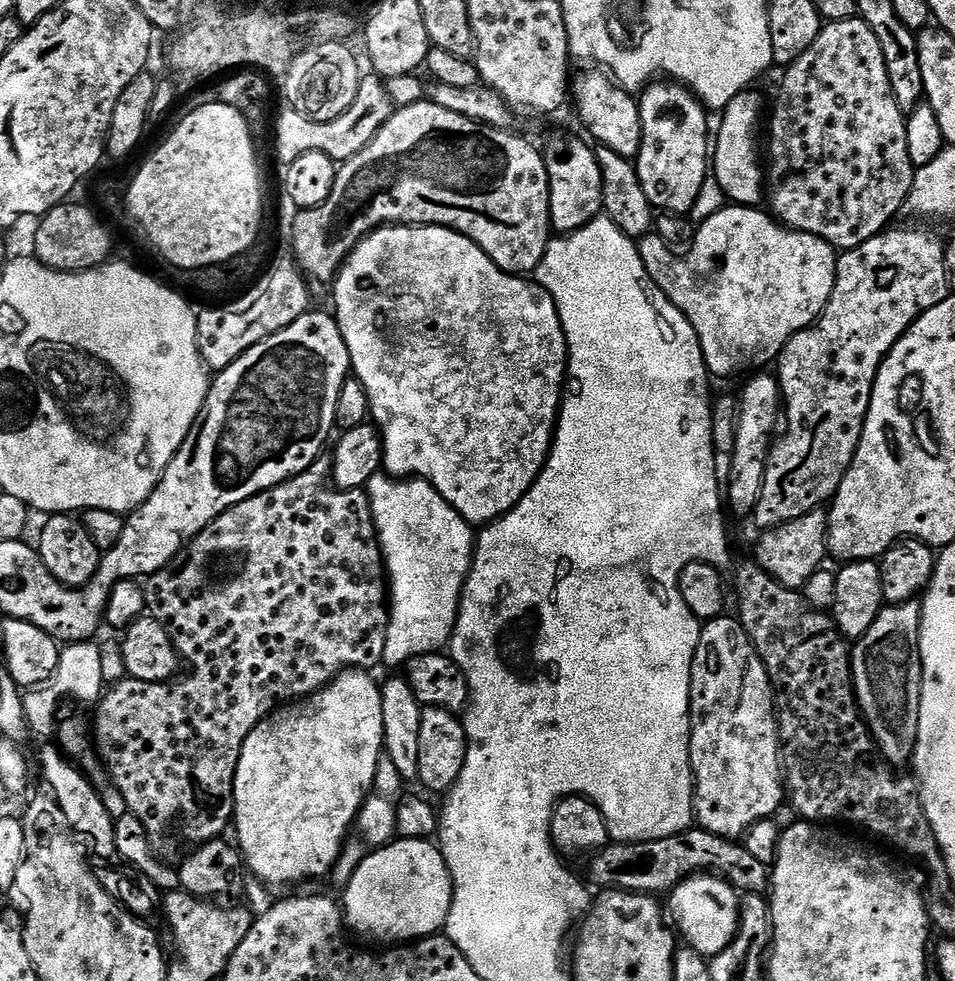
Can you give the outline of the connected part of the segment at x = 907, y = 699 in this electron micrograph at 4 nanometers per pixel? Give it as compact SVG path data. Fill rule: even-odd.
M919 599L907 600L905 604L890 604L881 608L874 626L851 645L852 688L856 692L856 704L868 725L868 733L881 756L893 766L906 765L913 759L918 738L918 710L922 690L922 658L920 657L920 609Z

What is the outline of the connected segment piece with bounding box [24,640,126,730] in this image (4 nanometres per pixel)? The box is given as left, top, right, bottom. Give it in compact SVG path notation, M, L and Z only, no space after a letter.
M83 640L77 644L70 644L60 649L60 661L58 670L49 678L46 684L40 685L35 690L24 692L24 709L28 719L29 729L52 728L56 724L56 707L60 704L63 696L73 696L89 706L95 705L105 691L107 682L115 682L125 679L124 663L120 653L119 643L113 642L101 650L96 642Z

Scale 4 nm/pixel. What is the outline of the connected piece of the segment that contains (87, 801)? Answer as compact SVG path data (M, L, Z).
M59 747L44 748L40 752L40 772L44 775L44 784L60 813L64 816L64 823L77 837L85 836L92 840L92 848L104 860L117 859L114 846L114 821L112 815L106 810L103 795L75 768L64 761L65 753Z

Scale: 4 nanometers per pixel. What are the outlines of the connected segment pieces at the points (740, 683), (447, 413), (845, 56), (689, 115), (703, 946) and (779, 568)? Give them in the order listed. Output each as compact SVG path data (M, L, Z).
M735 615L709 620L700 629L698 650L690 678L690 766L694 781L694 820L710 834L739 841L750 826L775 817L786 800L780 762L780 725L776 723L776 701L762 658L754 650L746 630Z
M390 224L369 232L344 261L332 290L336 299L336 324L342 330L346 350L350 350L351 375L366 390L371 423L380 429L380 441L384 447L383 471L393 478L425 480L442 494L442 498L446 498L446 502L450 502L450 506L454 506L454 510L458 510L467 524L473 526L491 524L518 506L530 486L534 486L552 451L552 438L568 374L566 334L554 298L550 298L548 291L523 275L503 272L473 240L452 228L439 228L437 224Z
M859 18L850 20L833 20L821 27L818 38L806 54L802 54L794 63L787 65L784 81L780 84L780 93L776 96L776 109L772 112L772 165L766 168L766 196L772 199L770 212L785 228L796 232L814 234L831 244L837 250L851 250L862 246L870 238L880 235L893 223L900 208L905 207L912 183L916 177L916 167L910 160L907 150L907 119L902 110L898 110L898 102L894 98L894 90L890 86L890 74L886 74L886 58L882 58L882 46L878 46L878 38L870 26Z
M653 82L639 93L640 121L642 122L642 146L635 158L638 182L652 203L653 209L664 214L687 217L688 211L700 200L704 183L710 180L710 128L703 104L679 82Z
M715 874L688 876L677 888L672 889L667 900L666 908L679 939L700 956L705 958L717 956L726 946L730 946L730 942L739 931L741 897L721 876Z
M824 510L794 518L794 522L779 524L777 528L761 531L759 535L760 541L754 553L756 565L787 588L803 589L804 583L822 568L824 556L829 555L828 514Z

